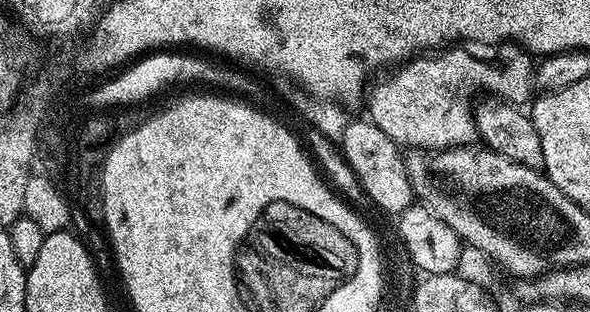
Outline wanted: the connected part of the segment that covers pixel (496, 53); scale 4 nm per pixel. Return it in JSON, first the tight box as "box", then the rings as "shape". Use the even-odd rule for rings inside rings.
{"box":[369,42,535,151],"shape":[[[463,42],[461,45],[450,45],[433,53],[423,53],[399,66],[395,75],[387,77],[383,83],[374,87],[374,96],[370,99],[369,118],[394,143],[402,149],[419,151],[445,151],[447,147],[468,147],[478,139],[478,130],[474,124],[474,112],[470,94],[473,91],[491,91],[491,96],[515,105],[526,105],[531,102],[534,86],[535,64],[530,63],[531,56],[516,43]]]}

